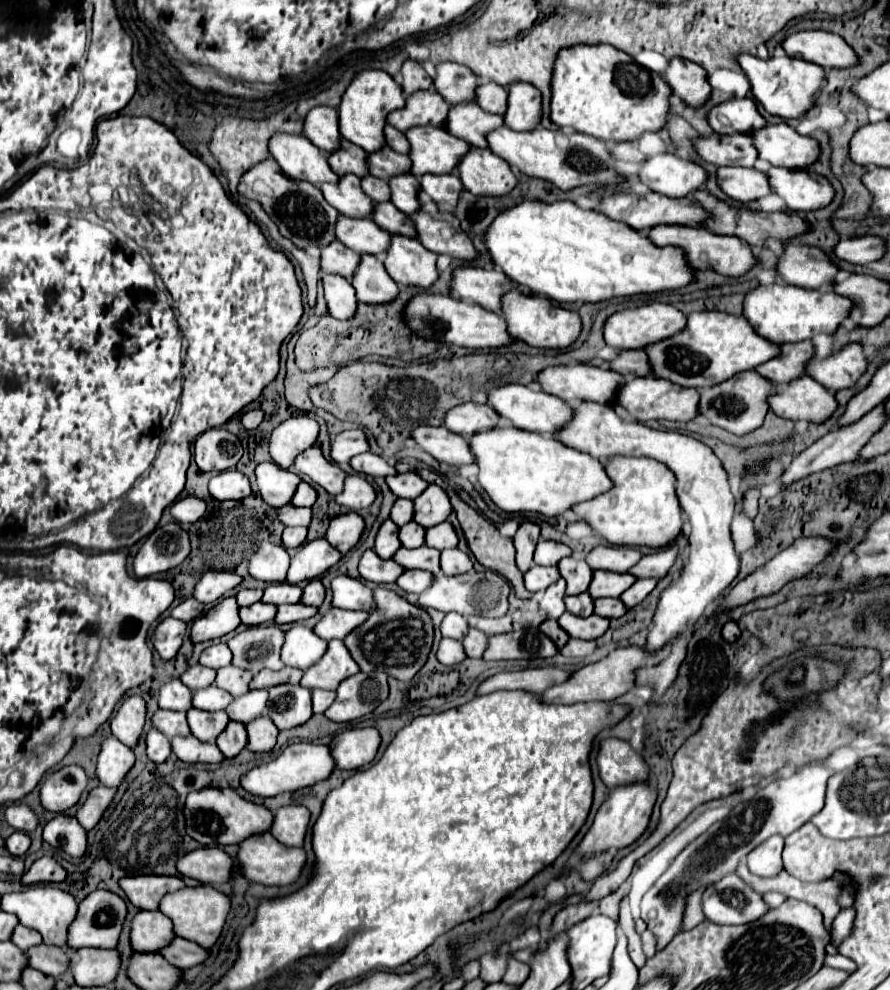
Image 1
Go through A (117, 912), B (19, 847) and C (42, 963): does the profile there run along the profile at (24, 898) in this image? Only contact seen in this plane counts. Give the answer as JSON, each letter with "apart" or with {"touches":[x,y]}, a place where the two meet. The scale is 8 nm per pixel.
{"A":{"touches":[70,924]},"B":"apart","C":{"touches":[54,944]}}

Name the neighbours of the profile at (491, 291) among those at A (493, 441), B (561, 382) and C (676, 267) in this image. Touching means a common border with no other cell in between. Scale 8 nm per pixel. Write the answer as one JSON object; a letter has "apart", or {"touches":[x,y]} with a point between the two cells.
{"A":"apart","B":"apart","C":{"touches":[504,275]}}

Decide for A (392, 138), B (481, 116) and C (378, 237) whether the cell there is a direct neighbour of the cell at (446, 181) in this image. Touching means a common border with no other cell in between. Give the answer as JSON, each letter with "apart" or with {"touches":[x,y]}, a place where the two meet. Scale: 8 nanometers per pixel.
{"A":"apart","B":"apart","C":"apart"}

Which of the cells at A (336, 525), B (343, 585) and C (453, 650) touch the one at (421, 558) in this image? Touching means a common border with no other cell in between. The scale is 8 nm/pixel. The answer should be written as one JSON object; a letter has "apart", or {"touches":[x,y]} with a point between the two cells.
{"A":"apart","B":"apart","C":"apart"}

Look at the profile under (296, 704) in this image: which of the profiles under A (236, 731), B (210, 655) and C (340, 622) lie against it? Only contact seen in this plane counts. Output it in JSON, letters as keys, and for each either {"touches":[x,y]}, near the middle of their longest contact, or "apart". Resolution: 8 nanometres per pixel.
{"A":"apart","B":"apart","C":"apart"}

